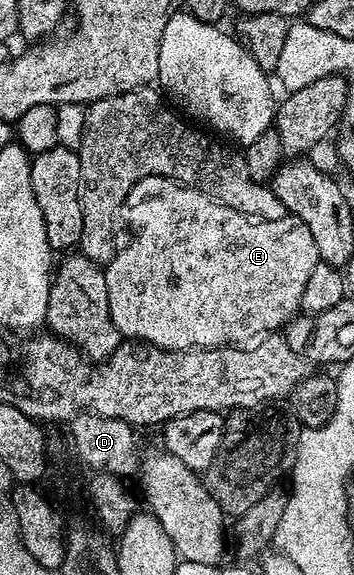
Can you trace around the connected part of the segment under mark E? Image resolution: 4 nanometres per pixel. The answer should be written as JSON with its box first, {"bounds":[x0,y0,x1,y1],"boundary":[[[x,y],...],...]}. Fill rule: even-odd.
{"bounds":[104,176,320,350],"boundary":[[[150,176],[138,180],[134,188],[126,196],[124,205],[118,211],[118,222],[128,233],[128,239],[115,247],[112,259],[106,263],[104,270],[106,280],[106,296],[109,297],[110,320],[114,328],[125,339],[135,340],[150,346],[157,346],[163,350],[195,350],[197,348],[215,348],[218,346],[234,346],[248,344],[261,336],[267,336],[279,331],[296,317],[300,310],[302,292],[305,291],[307,277],[314,271],[316,263],[320,261],[314,240],[310,236],[310,228],[302,224],[302,220],[294,217],[279,218],[261,222],[247,218],[229,206],[223,206],[215,198],[195,190],[193,186],[182,186],[171,178]]]}

